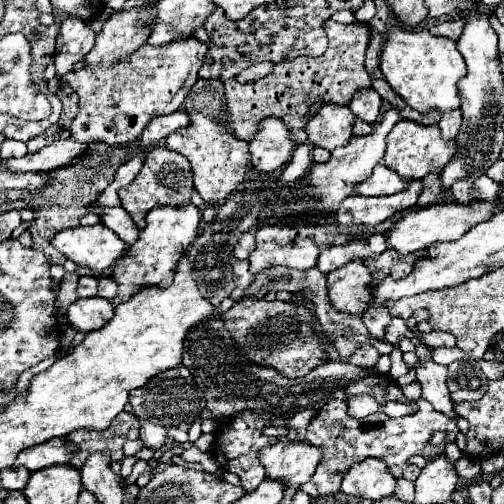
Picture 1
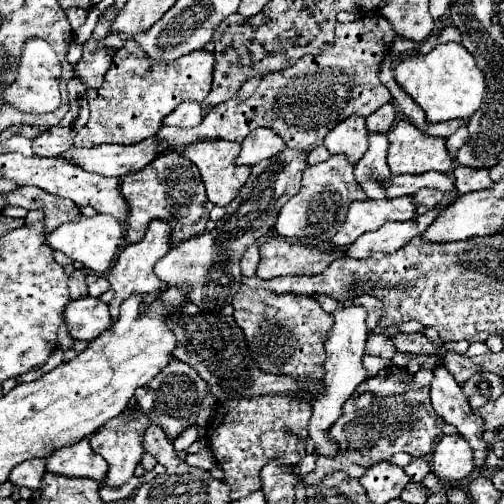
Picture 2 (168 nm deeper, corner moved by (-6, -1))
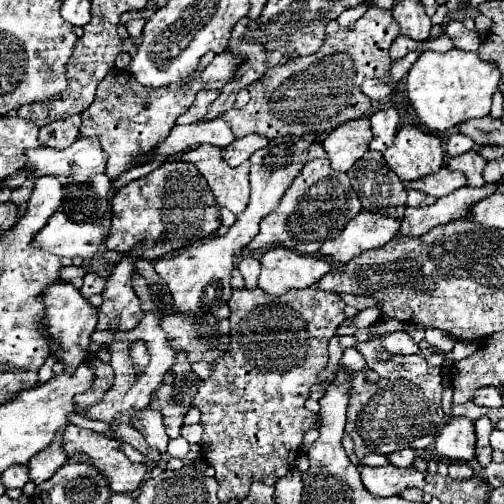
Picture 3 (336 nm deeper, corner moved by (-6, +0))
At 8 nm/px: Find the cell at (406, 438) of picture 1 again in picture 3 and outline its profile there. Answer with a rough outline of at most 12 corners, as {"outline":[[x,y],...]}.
{"outline":[[358,342],[342,446],[424,450],[444,426],[440,368]]}

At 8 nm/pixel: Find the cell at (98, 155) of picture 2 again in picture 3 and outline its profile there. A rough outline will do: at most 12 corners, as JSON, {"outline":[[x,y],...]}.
{"outline":[[222,118],[174,126],[154,156],[172,156],[184,148],[234,142]]}

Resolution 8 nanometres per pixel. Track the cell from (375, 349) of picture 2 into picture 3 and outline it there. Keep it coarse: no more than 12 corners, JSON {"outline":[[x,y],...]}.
{"outline":[[392,332],[380,340],[390,354],[420,350],[408,332]]}

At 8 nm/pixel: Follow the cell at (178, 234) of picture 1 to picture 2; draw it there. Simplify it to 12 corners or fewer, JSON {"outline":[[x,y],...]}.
{"outline":[[154,219],[126,245],[108,281],[116,321],[130,295],[160,295],[154,265],[172,249],[170,227]]}

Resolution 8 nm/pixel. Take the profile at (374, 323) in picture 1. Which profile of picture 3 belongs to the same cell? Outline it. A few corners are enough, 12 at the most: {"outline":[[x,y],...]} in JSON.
{"outline":[[340,294],[344,304],[364,310],[374,306],[368,296]]}

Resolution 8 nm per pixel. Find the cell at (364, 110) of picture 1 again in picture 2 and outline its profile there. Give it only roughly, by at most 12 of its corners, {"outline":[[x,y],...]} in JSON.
{"outline":[[386,103],[366,117],[368,131],[386,131],[396,117],[394,105]]}

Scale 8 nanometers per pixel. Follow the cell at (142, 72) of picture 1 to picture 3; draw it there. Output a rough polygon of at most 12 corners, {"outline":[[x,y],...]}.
{"outline":[[222,52],[188,82],[140,86],[114,68],[82,112],[106,176],[152,154],[200,90],[244,60]]}

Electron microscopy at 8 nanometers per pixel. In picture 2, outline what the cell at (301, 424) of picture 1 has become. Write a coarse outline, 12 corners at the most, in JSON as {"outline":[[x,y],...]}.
{"outline":[[316,453],[308,455],[294,469],[300,475],[312,473],[318,459]]}

